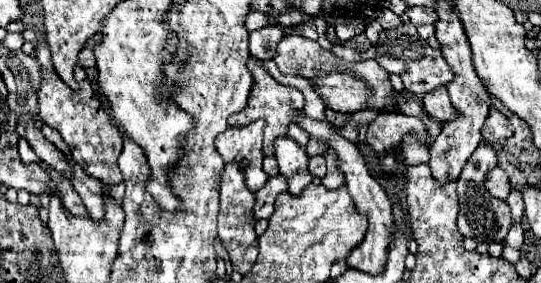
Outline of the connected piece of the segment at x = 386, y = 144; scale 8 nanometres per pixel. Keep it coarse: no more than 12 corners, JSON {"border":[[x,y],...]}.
{"border":[[378,113],[366,143],[376,153],[398,147],[406,133],[426,143],[420,119]]}

